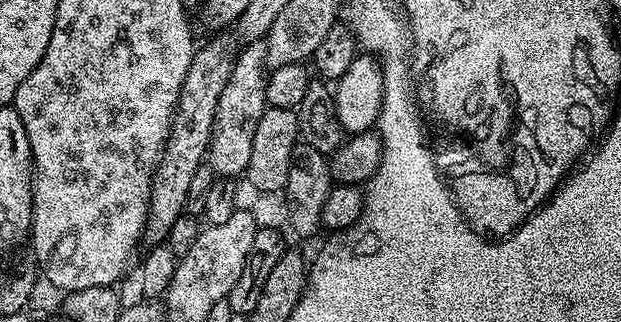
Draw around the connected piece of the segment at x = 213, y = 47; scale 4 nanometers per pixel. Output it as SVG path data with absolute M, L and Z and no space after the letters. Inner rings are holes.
M214 36L207 46L199 45L192 56L192 64L188 64L188 76L184 76L182 91L178 97L178 109L174 120L170 124L170 136L166 139L165 151L155 169L154 177L150 184L150 204L146 207L146 230L149 241L154 244L165 243L172 224L187 209L186 197L188 184L192 184L192 176L197 170L203 169L204 159L210 148L210 137L216 116L216 104L220 100L220 92L224 92L224 84L228 84L228 76L234 67L235 57L230 54L230 42L226 36Z

